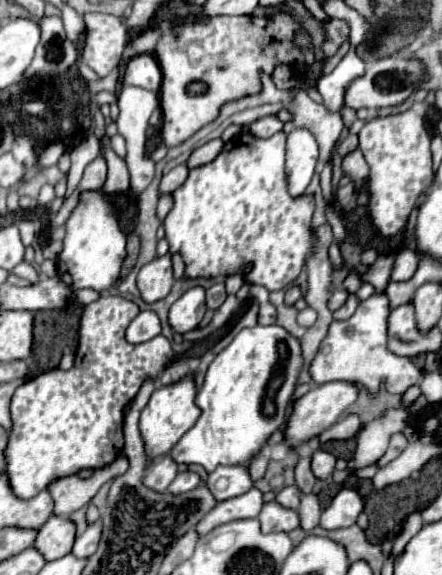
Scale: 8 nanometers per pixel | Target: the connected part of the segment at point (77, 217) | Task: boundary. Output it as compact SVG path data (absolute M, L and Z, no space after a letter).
M86 191L78 207L66 221L64 249L58 257L58 277L74 291L90 287L102 295L116 285L126 259L126 233L120 229L118 219L110 211L108 201L98 191Z

